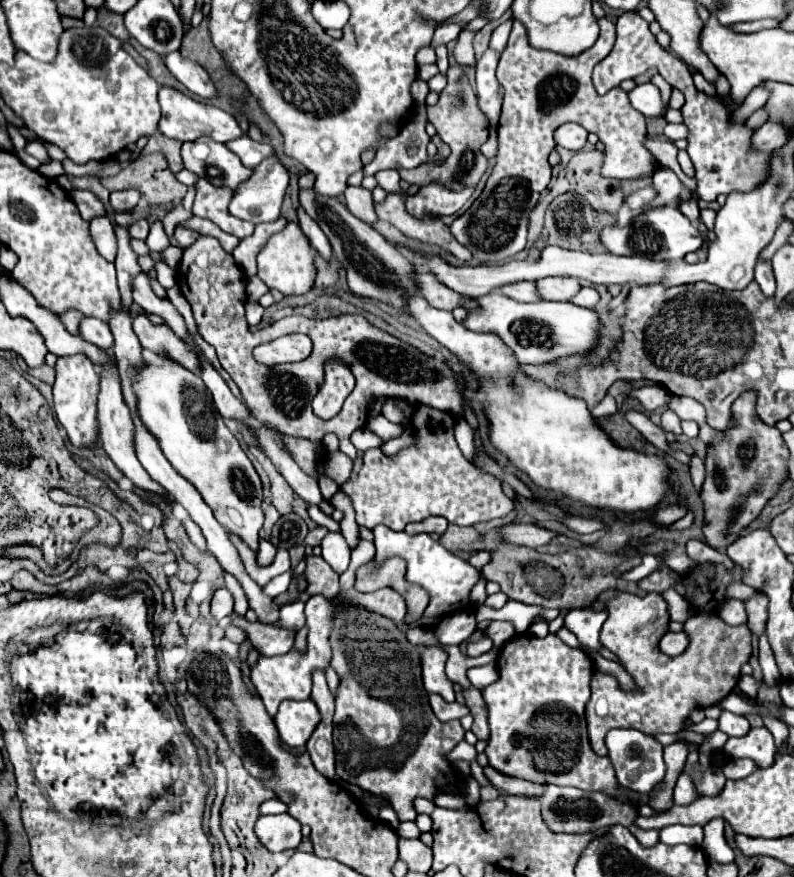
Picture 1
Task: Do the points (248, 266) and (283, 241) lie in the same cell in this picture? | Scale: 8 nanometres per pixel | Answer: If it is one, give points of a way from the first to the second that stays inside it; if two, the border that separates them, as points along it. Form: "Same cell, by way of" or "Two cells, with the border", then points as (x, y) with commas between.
Two cells, with the border (257, 274), (257, 257), (259, 251), (262, 250), (264, 246), (266, 246), (268, 240), (274, 234), (281, 232), (286, 227), (287, 222)

